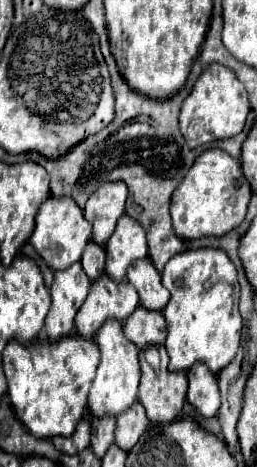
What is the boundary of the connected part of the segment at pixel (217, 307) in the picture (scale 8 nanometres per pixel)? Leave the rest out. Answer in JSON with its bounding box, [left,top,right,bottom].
[163,248,241,372]

